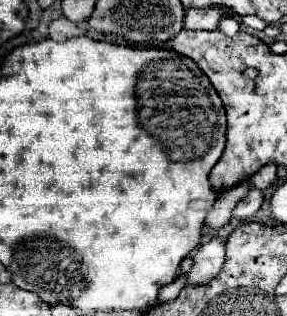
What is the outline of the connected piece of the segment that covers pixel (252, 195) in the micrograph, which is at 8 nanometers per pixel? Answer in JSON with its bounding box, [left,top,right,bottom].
[233,189,265,219]

